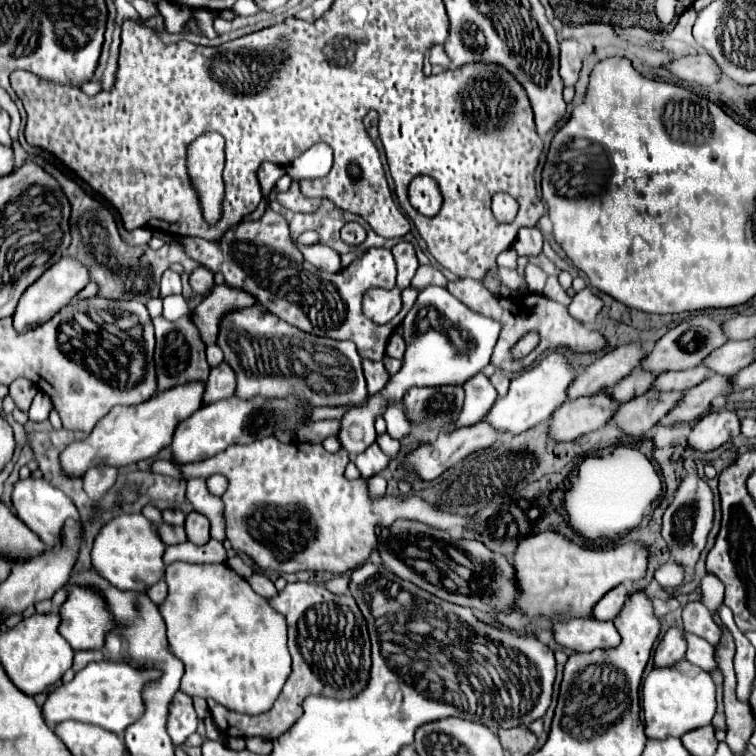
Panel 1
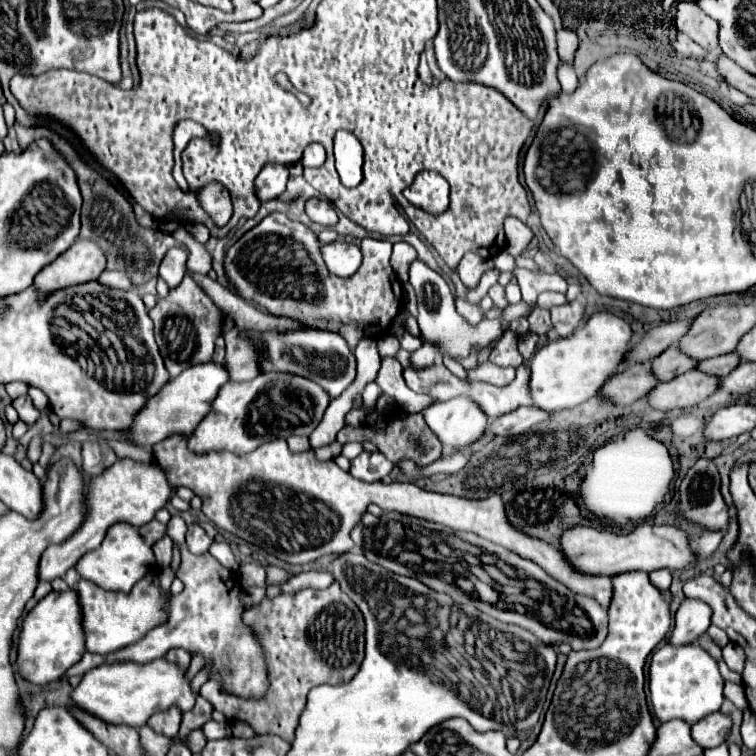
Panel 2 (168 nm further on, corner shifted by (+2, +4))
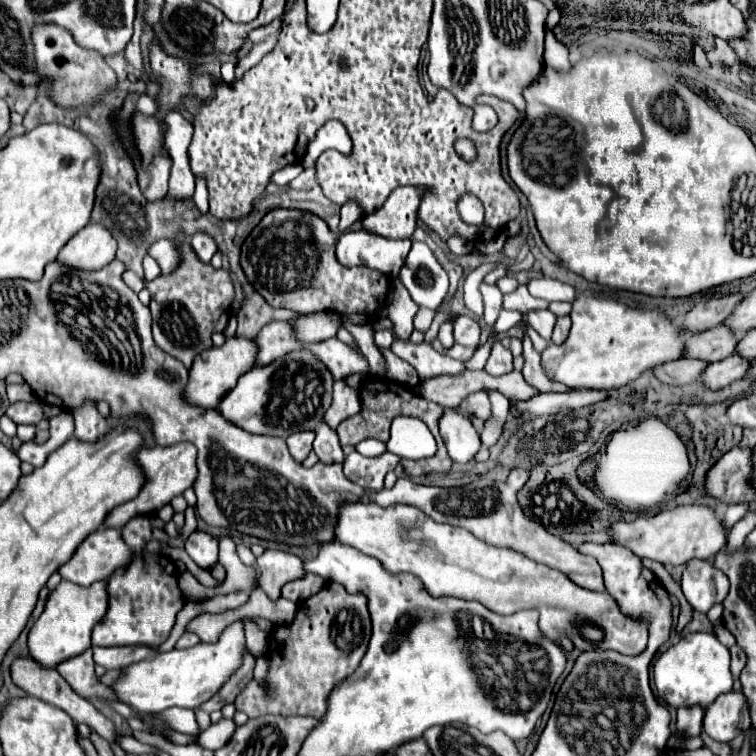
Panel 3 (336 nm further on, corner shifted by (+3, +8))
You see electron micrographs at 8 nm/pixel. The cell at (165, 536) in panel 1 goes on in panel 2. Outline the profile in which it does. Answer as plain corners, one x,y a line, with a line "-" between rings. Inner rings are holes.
152,520
152,522
148,522
148,524
144,524
144,526
140,528
140,534
144,536
144,540
146,540
148,544
154,544
156,540
160,540
160,538
166,536
166,524
162,524
162,522
158,522
158,520

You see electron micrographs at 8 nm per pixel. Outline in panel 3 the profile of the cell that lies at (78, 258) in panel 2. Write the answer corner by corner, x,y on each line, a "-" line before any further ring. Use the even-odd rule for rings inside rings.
89,222
63,246
57,260
81,270
101,270
115,258
115,252
117,244
111,232
103,224

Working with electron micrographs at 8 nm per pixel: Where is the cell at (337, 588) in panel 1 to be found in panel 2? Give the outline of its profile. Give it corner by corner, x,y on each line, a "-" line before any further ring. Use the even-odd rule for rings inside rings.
310,570
310,572
300,572
300,574
296,574
294,578
290,578
284,586
282,586
282,592
294,592
296,588
300,590
300,588
328,588
330,584
334,582
334,576
332,576
332,572
314,572
314,570

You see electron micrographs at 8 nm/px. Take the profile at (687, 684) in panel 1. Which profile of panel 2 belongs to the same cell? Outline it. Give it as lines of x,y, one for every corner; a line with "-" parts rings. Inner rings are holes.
698,644
674,648
662,646
654,652
648,672
648,688
650,688
650,702
652,712
660,722
668,722
674,718
686,720
688,724
696,724
710,712
718,712
724,700
722,694
724,678
718,672
716,660

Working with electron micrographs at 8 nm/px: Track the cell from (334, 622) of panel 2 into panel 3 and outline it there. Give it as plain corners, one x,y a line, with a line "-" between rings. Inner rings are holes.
329,582
315,596
307,598
295,622
279,626
271,634
269,658
271,668
265,682
251,680
237,696
237,710
249,718
263,714
281,716
313,716
321,718
327,712
327,700
335,684
351,676
367,652
371,638
371,616
363,594
349,594
341,584

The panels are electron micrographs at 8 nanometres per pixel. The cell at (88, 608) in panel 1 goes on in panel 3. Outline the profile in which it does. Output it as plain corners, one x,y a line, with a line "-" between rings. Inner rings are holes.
149,550
133,552
131,564
107,580
109,610
93,628
93,646
161,646
169,638
177,612
185,604
177,586
177,576
177,566
163,554

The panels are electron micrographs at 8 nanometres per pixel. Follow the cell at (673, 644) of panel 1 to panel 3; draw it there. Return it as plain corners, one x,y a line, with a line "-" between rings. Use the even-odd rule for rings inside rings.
689,560
683,572
681,588
687,602
701,614
707,614
713,604
725,600
729,584
727,576
709,560

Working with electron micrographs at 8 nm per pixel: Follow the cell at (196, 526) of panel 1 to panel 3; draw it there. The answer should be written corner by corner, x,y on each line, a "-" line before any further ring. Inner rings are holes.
193,532
185,542
185,550
203,570
211,570
217,564
217,538
207,532

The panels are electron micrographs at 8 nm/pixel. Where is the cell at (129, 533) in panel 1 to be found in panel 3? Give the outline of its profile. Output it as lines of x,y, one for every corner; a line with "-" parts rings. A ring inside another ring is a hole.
103,528
103,530
95,530
79,544
73,556
59,568
59,574
63,580
69,580
77,586
91,586
93,582
109,578
113,570
127,566
129,558
131,558
131,550
127,548
127,544
123,544
119,528

